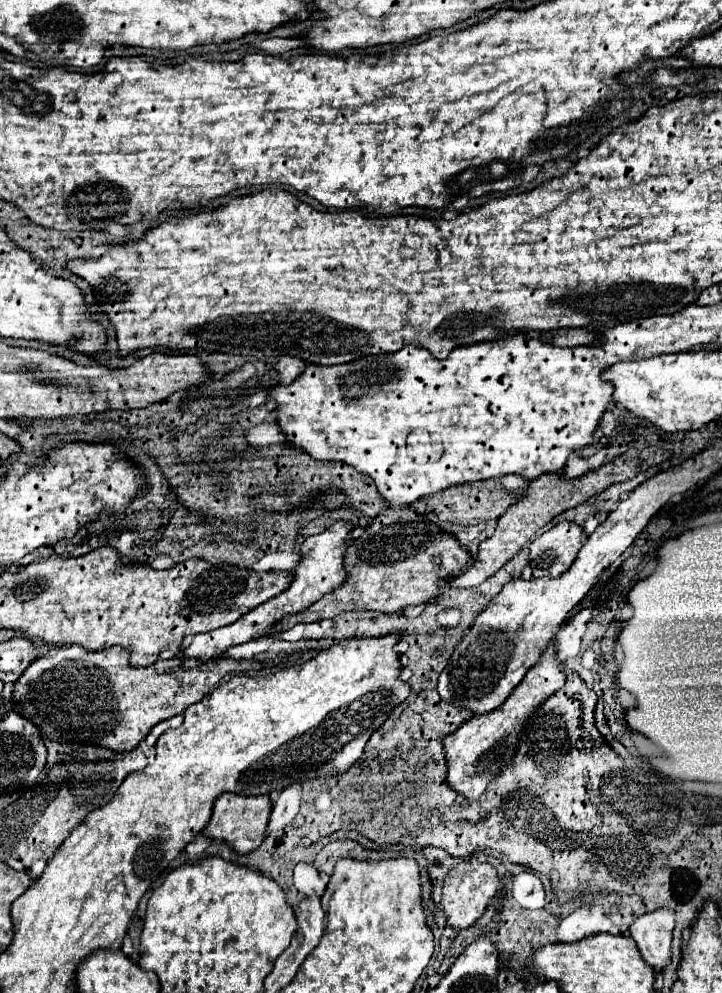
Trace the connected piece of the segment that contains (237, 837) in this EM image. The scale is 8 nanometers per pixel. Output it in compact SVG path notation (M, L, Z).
M222 794L214 802L214 812L208 826L202 830L202 836L212 840L224 840L234 852L248 854L258 848L264 840L264 832L268 826L272 804L268 796L238 796L238 794Z

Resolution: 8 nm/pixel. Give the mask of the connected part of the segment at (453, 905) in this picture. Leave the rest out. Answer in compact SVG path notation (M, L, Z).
M478 860L462 862L448 872L442 884L442 910L446 916L446 924L454 930L464 930L476 924L476 920L486 912L490 900L496 896L500 888L500 878L492 864L480 864Z

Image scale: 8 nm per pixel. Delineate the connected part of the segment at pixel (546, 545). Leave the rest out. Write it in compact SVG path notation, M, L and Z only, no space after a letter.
M558 522L530 544L530 566L534 578L562 576L576 560L578 550L586 544L582 526L572 522Z

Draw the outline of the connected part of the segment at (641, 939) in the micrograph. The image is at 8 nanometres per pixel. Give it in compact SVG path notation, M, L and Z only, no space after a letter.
M668 908L648 912L630 926L630 936L636 940L642 958L656 972L672 962L672 930L674 912Z

